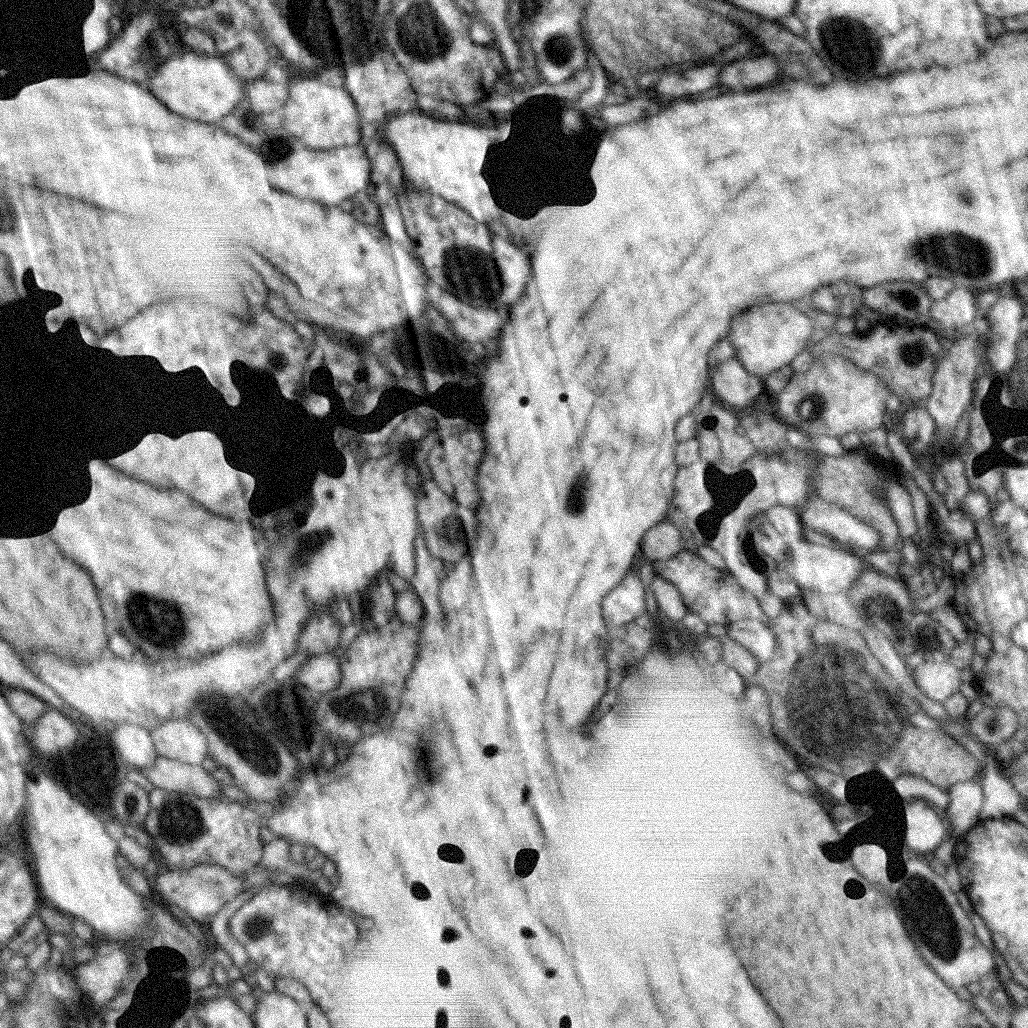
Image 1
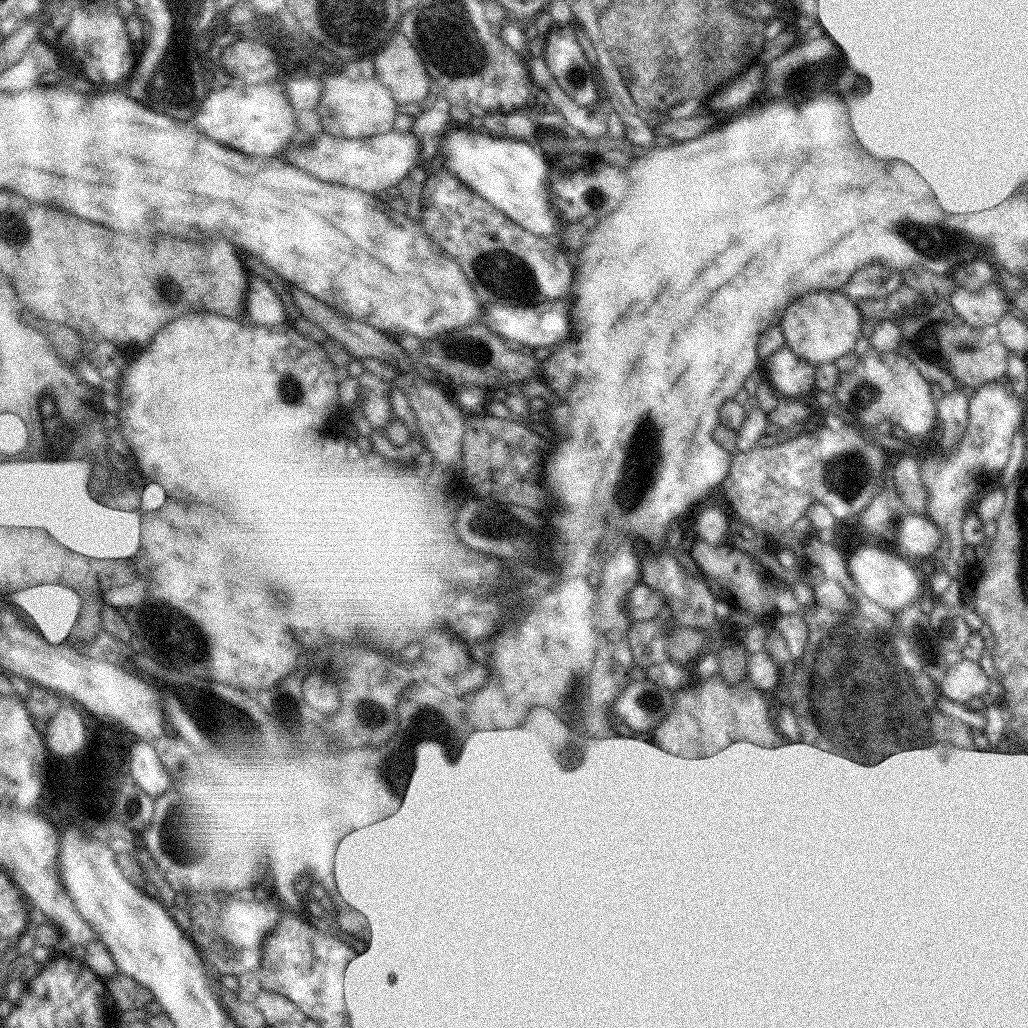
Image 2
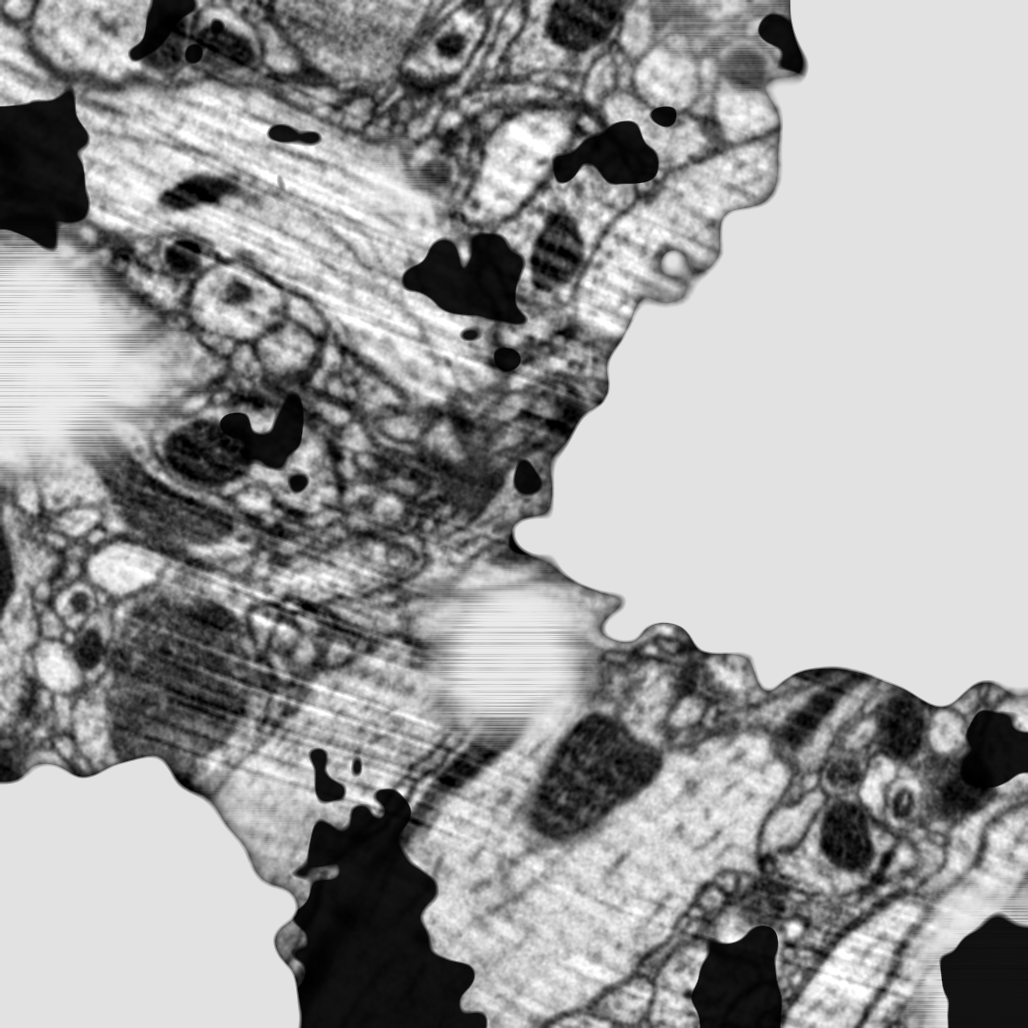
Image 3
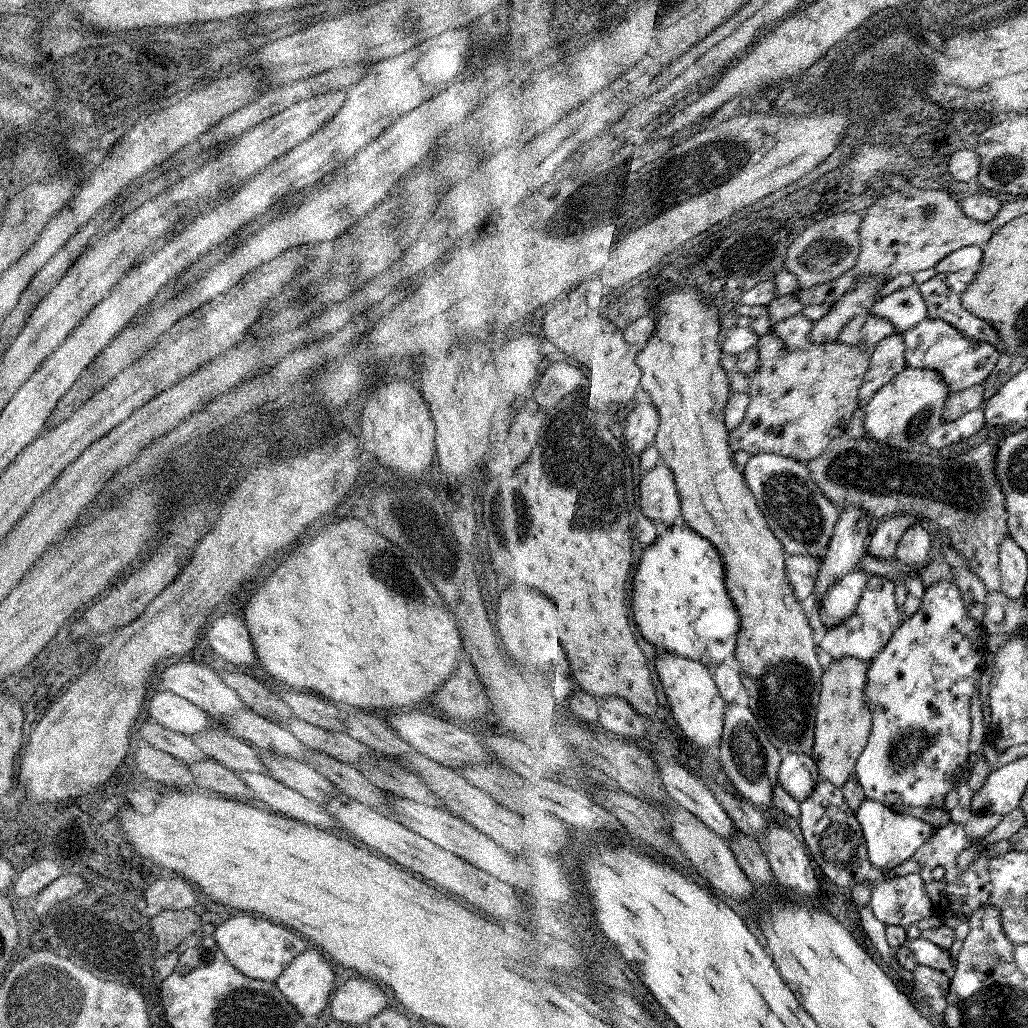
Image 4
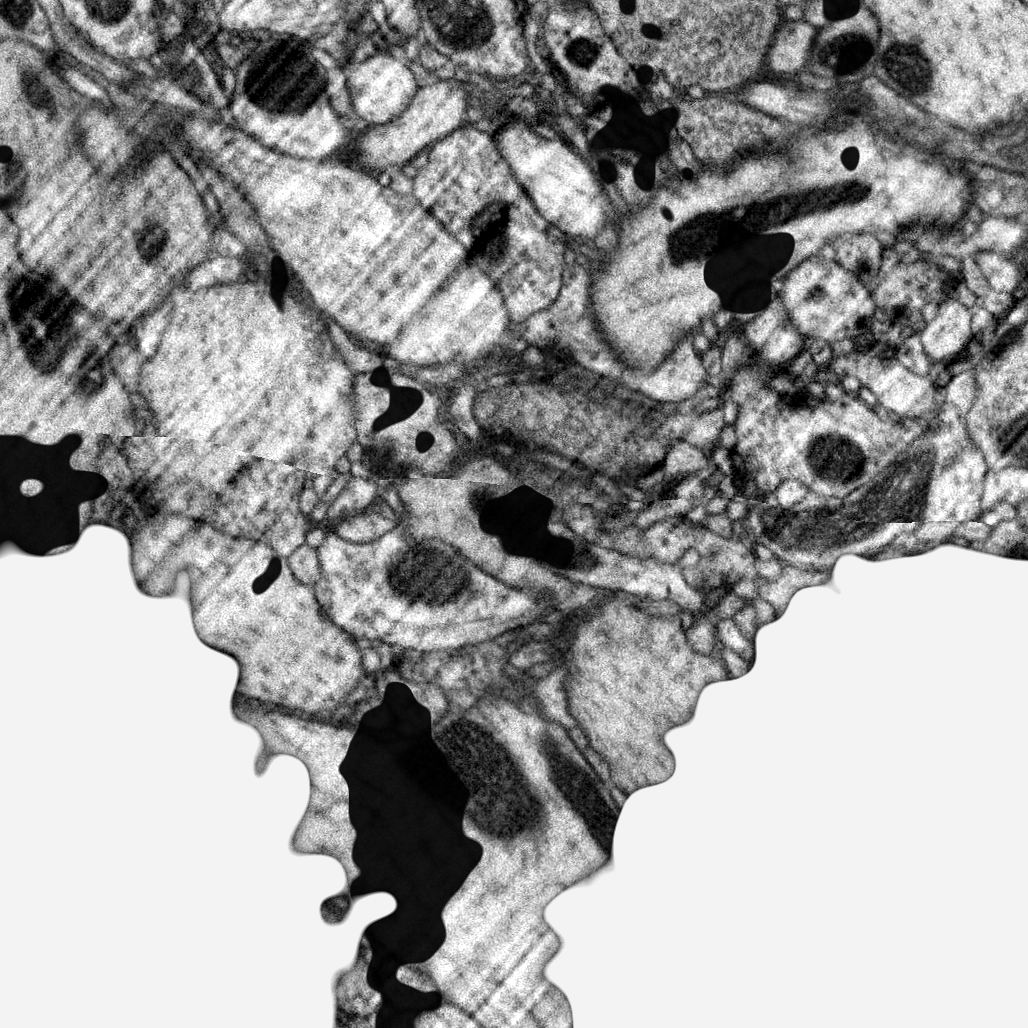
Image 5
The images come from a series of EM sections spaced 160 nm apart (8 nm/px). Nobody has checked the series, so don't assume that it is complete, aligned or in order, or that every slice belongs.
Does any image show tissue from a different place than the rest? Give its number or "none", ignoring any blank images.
4

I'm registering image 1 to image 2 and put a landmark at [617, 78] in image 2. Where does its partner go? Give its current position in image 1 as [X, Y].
[601, 55]

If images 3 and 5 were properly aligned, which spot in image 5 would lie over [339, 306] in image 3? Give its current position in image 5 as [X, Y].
[714, 305]

